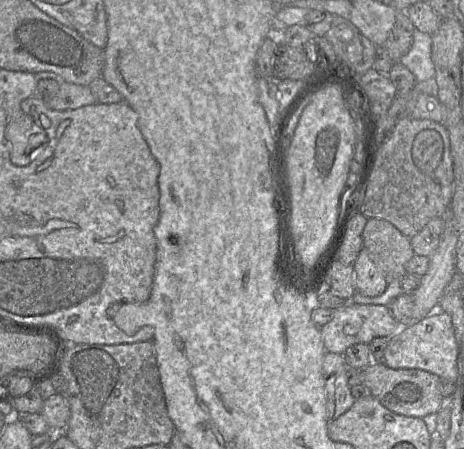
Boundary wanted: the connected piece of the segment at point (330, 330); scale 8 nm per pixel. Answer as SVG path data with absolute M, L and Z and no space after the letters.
M343 302L338 308L331 310L331 320L320 328L326 352L343 354L354 344L369 344L376 337L390 338L400 329L387 306Z

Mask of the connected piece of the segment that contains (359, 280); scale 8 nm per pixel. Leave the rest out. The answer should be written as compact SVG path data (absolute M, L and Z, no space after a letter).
M363 248L353 264L355 272L356 293L368 297L382 294L387 285L387 277L369 257L369 252Z

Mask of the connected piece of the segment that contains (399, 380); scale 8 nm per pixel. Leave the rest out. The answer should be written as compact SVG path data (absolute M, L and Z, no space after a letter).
M371 362L363 369L363 385L384 407L399 415L423 418L437 413L445 402L441 395L441 378L420 369L393 369L383 362Z

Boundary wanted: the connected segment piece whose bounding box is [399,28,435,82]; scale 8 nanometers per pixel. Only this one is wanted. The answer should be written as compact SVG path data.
M414 28L412 46L399 62L414 74L417 82L435 77L432 60L432 35Z

